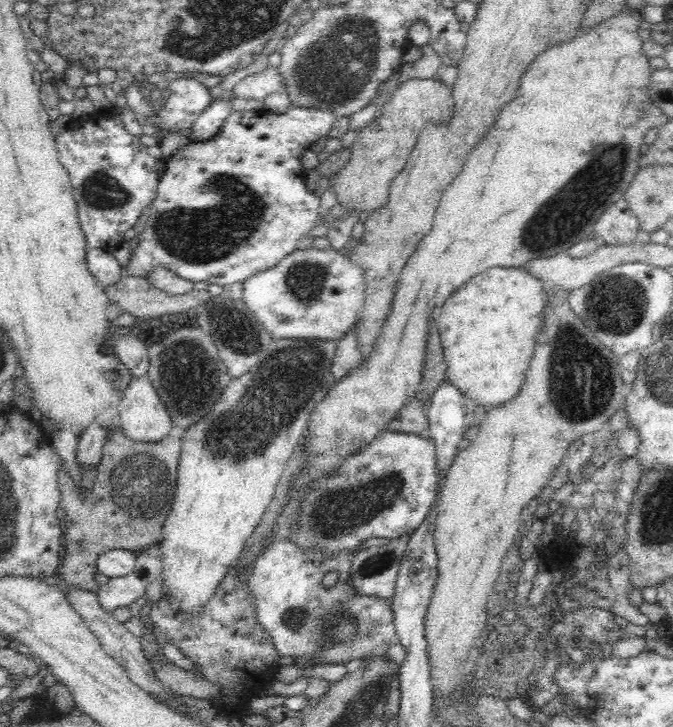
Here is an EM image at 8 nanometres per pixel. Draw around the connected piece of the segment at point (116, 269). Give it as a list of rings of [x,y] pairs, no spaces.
[[[88,247],[86,262],[100,286],[114,286],[122,278],[122,266],[113,253],[104,248]]]

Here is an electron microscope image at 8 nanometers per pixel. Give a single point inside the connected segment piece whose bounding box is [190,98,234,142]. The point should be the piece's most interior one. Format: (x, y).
(209, 123)

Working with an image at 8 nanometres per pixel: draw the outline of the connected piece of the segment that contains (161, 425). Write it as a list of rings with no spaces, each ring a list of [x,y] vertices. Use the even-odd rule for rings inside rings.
[[[148,376],[130,380],[118,416],[122,432],[135,441],[160,442],[173,427],[172,417]]]

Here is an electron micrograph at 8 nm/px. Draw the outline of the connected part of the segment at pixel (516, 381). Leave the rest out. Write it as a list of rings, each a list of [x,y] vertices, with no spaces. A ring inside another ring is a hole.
[[[494,267],[474,278],[470,278],[458,292],[454,292],[442,306],[438,320],[446,376],[466,398],[474,400],[485,408],[499,407],[516,396],[522,384],[522,376],[528,368],[530,356],[534,352],[534,340],[538,324],[542,322],[542,310],[545,305],[545,290],[548,284],[540,282],[525,270],[518,268]]]

